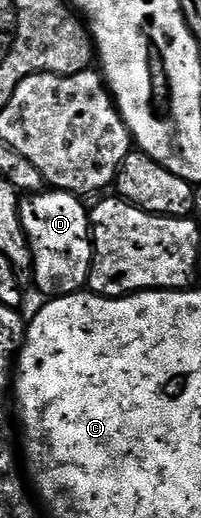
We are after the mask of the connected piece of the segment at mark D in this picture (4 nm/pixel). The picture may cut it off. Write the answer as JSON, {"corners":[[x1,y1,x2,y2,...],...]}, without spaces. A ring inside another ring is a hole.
{"corners":[[43,189,36,194,27,194,18,203,18,218,26,233,30,251,34,257,33,285,47,299,63,298,69,294,77,294,90,281,90,266,94,262,94,243,90,233,90,216,88,206,77,194,70,194,67,190]]}

